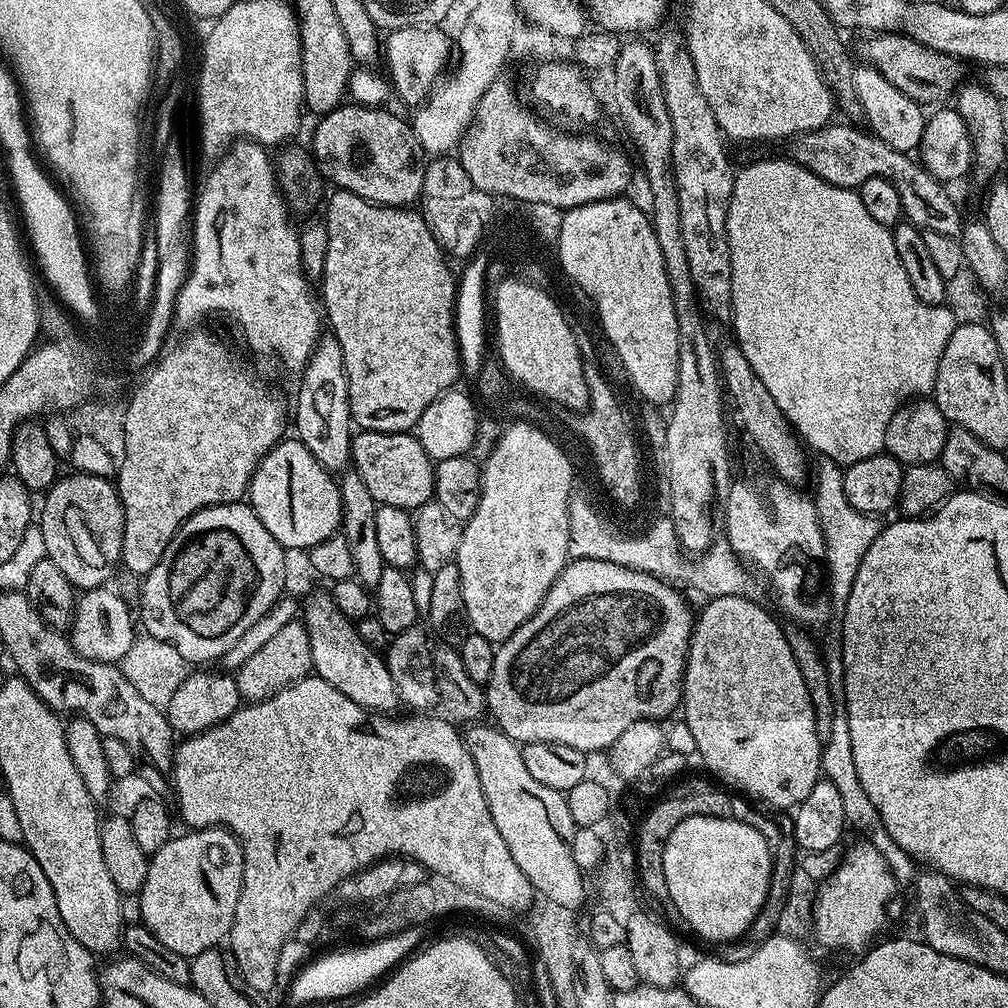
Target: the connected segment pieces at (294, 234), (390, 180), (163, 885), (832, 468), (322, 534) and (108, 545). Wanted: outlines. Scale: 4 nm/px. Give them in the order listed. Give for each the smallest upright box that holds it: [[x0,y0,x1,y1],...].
[[175,140,322,369],[310,102,425,208],[138,826,244,958],[810,455,882,606],[248,438,343,550],[38,470,124,588]]

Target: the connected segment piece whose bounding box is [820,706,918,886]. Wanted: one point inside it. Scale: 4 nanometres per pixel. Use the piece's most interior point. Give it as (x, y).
(837, 756)

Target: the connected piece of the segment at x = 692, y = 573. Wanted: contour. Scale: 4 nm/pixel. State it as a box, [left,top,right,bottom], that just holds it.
[568,494,753,598]

